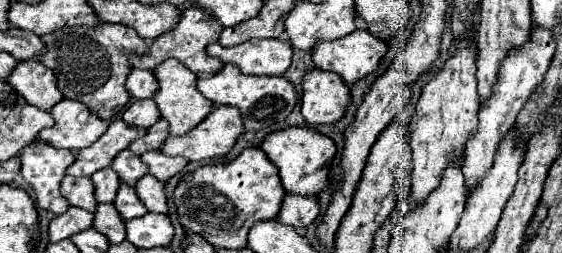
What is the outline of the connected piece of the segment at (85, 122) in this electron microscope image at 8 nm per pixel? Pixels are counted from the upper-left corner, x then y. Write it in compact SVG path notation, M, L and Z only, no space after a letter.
M61 99L49 111L55 119L55 125L43 129L39 133L39 139L53 147L63 147L71 151L79 151L81 147L87 147L89 143L97 141L101 133L105 133L109 121L103 121L93 113L83 119L83 111L88 110L81 101Z

